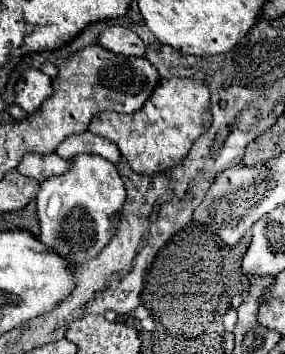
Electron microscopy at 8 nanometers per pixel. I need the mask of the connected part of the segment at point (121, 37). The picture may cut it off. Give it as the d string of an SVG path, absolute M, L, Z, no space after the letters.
M111 26L105 28L99 36L99 44L115 54L123 56L145 56L145 44L139 40L139 36L133 30L121 28L121 26Z

